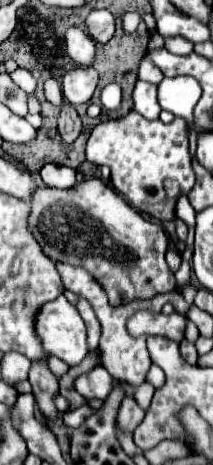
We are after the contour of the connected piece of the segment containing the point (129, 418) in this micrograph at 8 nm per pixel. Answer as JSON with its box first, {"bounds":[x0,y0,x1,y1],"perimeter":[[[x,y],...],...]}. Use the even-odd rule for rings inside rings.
{"bounds":[118,396,144,432],"perimeter":[[[126,396],[120,404],[120,410],[118,410],[118,426],[122,430],[132,432],[142,422],[142,418],[144,418],[144,412],[138,406],[138,402],[134,400],[134,396]]]}

